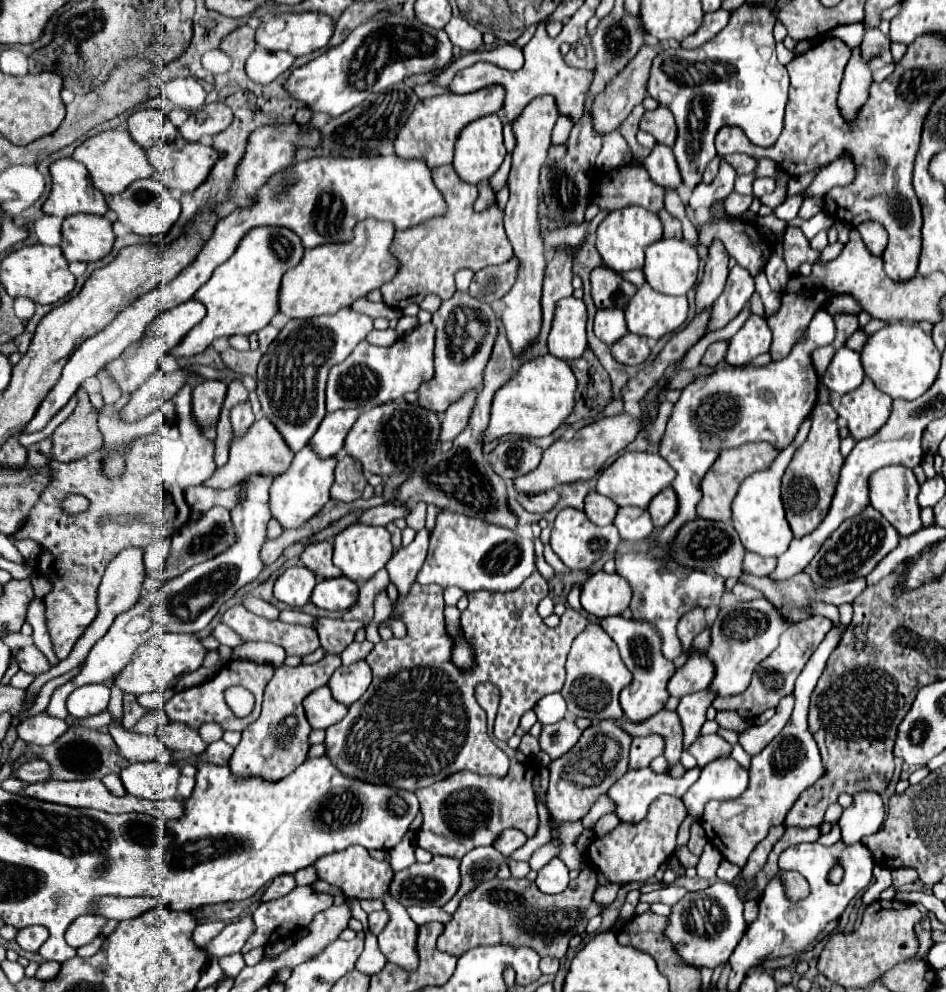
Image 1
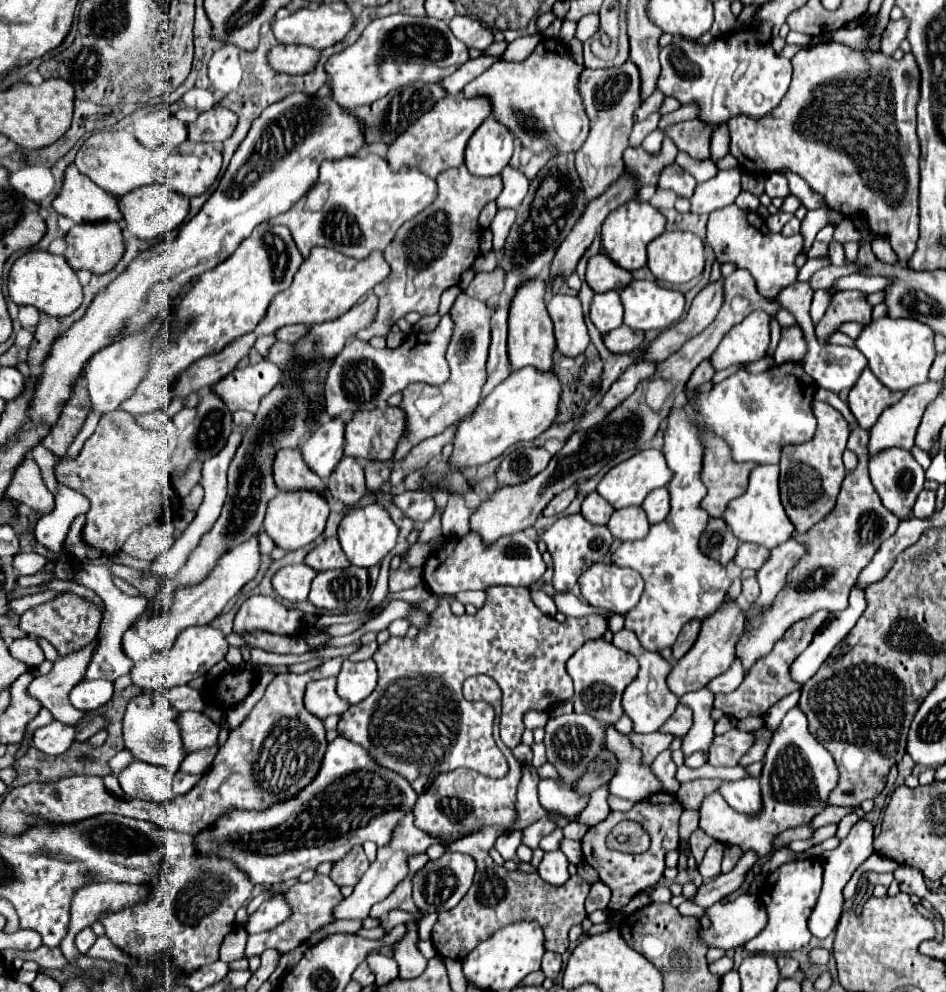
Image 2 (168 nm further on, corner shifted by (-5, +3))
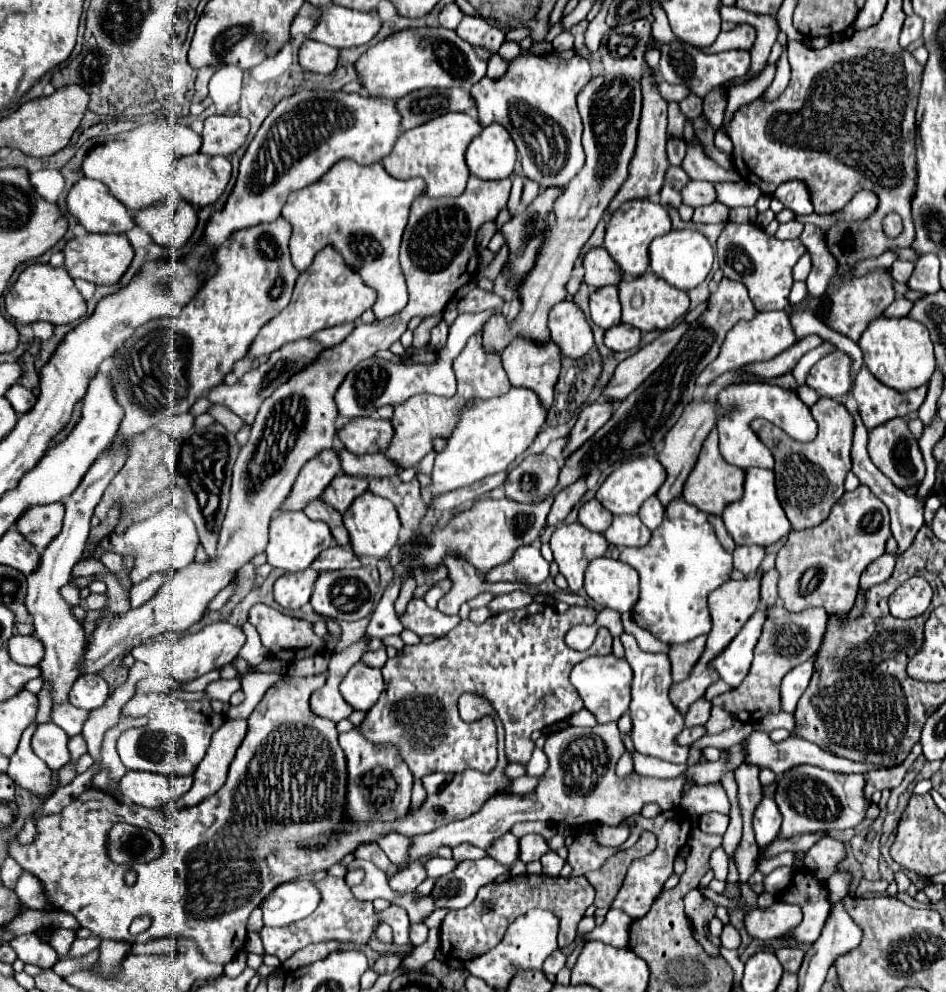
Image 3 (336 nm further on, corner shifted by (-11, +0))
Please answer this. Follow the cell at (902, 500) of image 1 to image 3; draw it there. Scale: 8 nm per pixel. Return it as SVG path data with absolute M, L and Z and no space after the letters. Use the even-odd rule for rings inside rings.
M901 417L889 419L889 423L883 423L881 427L875 427L873 431L869 431L867 451L871 455L871 461L881 469L881 473L887 475L893 481L893 485L897 485L899 489L913 487L915 483L923 481L923 477L925 477L923 455L917 445L917 439L913 437L913 433L907 427L907 419L901 419Z

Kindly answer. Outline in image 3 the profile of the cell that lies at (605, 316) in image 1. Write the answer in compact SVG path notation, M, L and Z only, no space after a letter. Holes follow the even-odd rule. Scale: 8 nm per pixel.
M605 285L589 295L591 319L601 329L609 329L621 323L621 305L617 297L617 285Z

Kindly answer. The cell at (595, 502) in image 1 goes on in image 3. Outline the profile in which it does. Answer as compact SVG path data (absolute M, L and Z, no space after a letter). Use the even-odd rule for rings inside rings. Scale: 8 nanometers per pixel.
M597 499L583 503L579 509L579 523L597 533L603 533L611 525L611 519L613 515Z

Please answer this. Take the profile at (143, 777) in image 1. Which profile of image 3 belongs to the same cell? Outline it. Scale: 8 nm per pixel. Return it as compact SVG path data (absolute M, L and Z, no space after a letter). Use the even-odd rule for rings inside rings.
M127 771L119 781L119 789L127 801L141 807L161 809L163 805L173 801L169 779L157 773Z

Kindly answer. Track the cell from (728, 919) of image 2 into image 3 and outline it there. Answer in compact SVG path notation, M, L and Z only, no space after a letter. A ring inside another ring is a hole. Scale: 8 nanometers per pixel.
M775 901L769 909L753 909L745 915L745 927L755 939L773 939L789 935L803 919L801 907L795 903Z

